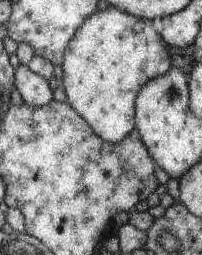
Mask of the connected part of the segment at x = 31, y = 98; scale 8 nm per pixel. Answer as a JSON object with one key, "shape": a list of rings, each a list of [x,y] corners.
{"shape":[[[20,64],[17,71],[17,87],[25,103],[41,107],[53,101],[53,91],[47,78],[31,71],[26,64]]]}

